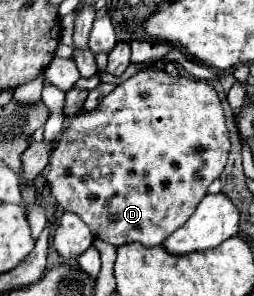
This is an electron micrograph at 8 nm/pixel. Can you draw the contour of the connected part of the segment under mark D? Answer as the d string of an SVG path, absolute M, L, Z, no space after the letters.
M145 69L145 71L139 71L137 75L129 77L121 85L117 85L109 95L105 95L101 99L101 105L95 111L81 111L75 117L71 117L67 129L59 137L57 149L51 153L49 165L45 169L45 177L47 177L49 193L55 197L57 205L63 211L77 213L89 225L89 229L93 231L95 237L99 237L103 233L103 241L111 243L111 245L125 245L125 243L137 241L137 243L143 243L145 247L155 247L155 245L161 245L175 229L179 229L189 219L193 209L201 203L201 199L207 195L207 187L221 175L221 171L225 167L229 147L231 147L231 143L229 143L227 127L225 127L223 109L221 109L217 91L207 81L199 81L199 79L185 77L185 75L171 77L159 69Z

